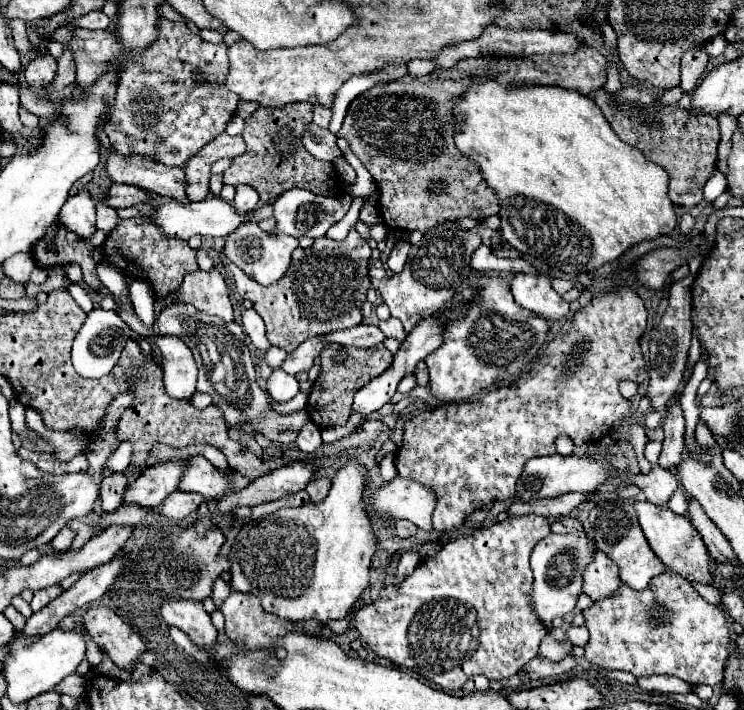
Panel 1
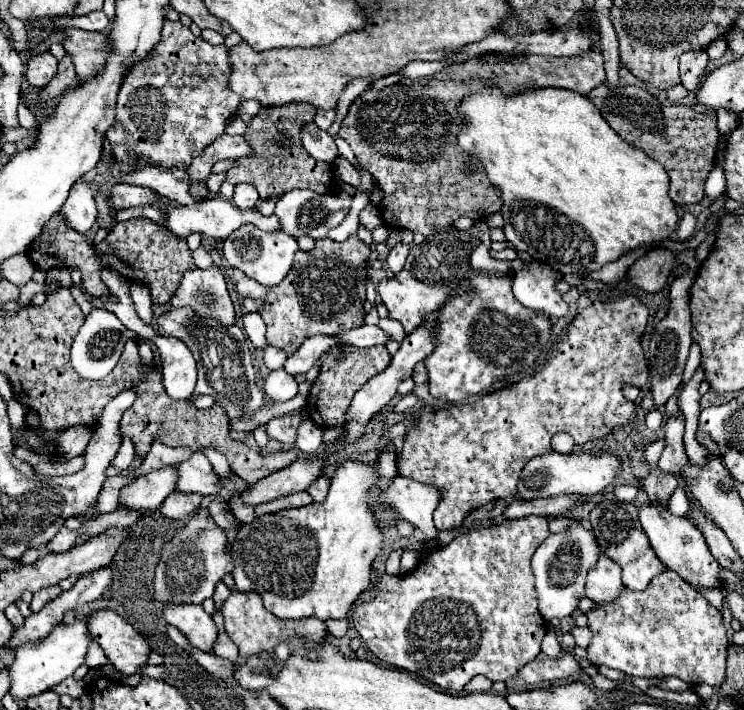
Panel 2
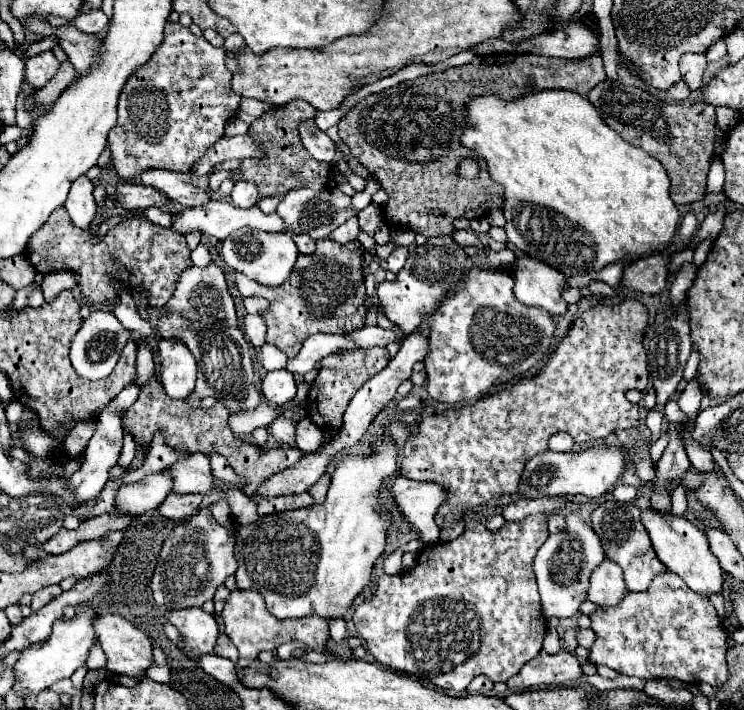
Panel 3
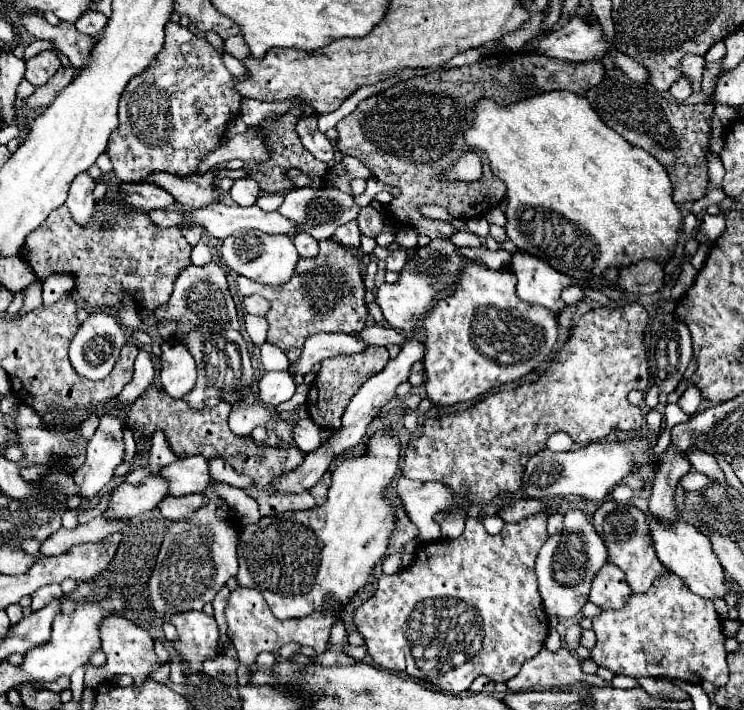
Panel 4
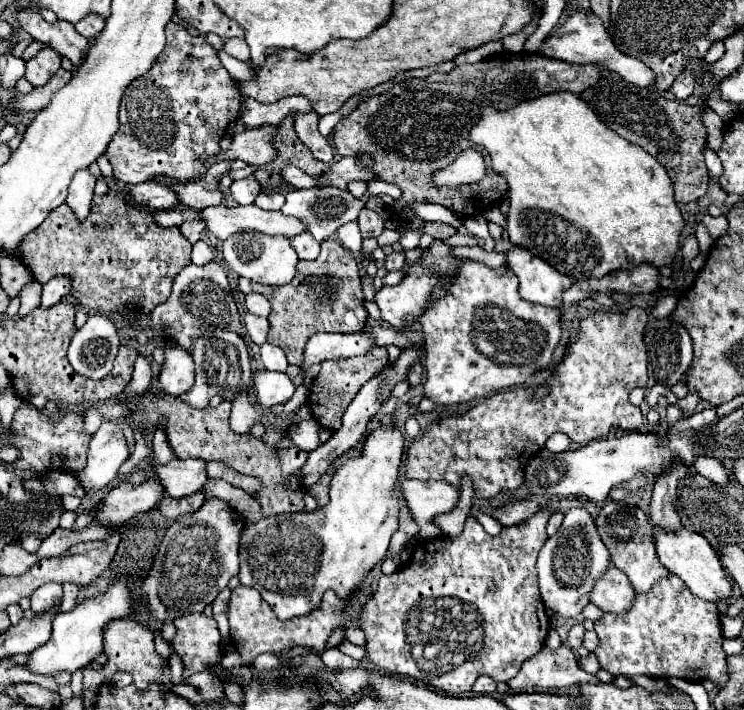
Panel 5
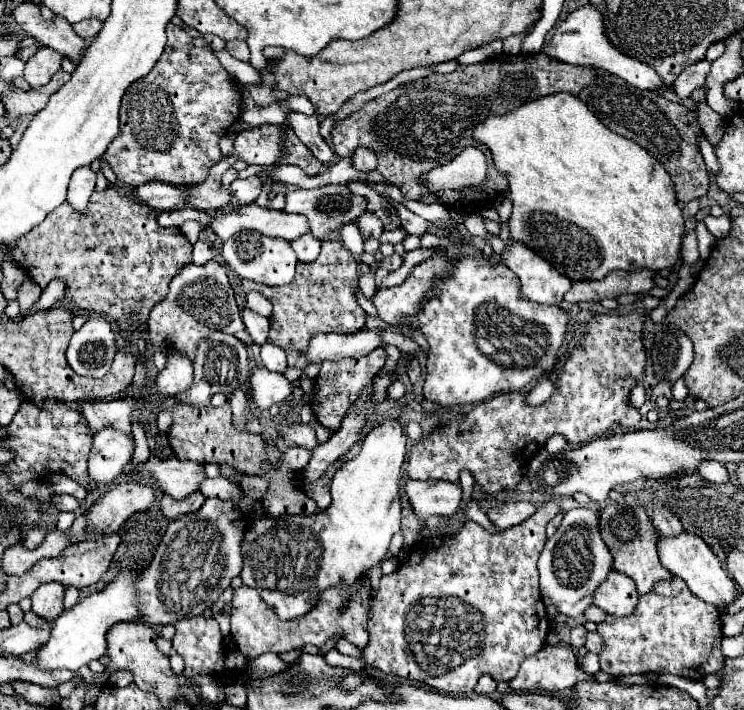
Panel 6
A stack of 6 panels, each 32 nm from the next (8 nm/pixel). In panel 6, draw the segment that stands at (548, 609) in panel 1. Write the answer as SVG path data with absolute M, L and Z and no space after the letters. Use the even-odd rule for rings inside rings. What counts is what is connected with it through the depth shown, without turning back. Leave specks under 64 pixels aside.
M572 508L564 514L560 528L546 540L546 546L540 552L538 570L542 598L550 600L560 614L576 618L592 604L592 592L596 590L596 584L608 576L610 568L612 556L600 538L598 514L588 508Z

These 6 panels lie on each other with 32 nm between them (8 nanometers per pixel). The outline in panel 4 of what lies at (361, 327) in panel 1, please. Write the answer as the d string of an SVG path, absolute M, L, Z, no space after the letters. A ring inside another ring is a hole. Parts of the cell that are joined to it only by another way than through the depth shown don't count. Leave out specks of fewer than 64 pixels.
M370 326L356 334L358 340L362 340L366 346L388 346L388 344L404 344L406 336L394 328L382 328L382 326Z

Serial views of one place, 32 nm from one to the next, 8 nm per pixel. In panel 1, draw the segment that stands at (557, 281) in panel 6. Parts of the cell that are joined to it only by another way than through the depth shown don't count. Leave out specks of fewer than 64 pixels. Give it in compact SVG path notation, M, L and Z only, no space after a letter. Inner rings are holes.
M518 272L510 284L510 290L514 300L522 308L548 322L560 320L568 314L568 302L564 302L562 296L554 292L554 288L550 286L550 278L540 272L536 276Z

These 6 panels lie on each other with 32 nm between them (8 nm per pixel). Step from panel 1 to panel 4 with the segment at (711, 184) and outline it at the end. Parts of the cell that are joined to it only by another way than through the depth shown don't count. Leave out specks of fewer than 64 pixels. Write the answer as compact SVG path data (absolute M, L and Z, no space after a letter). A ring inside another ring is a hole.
M716 154L708 156L708 178L710 178L710 184L716 188L720 188L722 180L724 180L724 166Z

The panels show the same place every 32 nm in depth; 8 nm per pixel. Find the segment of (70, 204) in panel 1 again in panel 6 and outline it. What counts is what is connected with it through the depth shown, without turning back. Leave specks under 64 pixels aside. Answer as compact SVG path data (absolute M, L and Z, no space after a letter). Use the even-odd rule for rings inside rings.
M90 166L78 168L72 174L72 180L68 186L68 204L72 204L72 208L78 214L84 214L88 210L88 202L94 192L94 184L96 184L96 174L90 170Z

